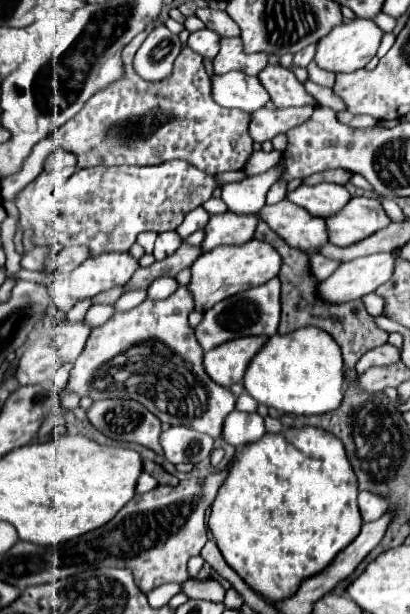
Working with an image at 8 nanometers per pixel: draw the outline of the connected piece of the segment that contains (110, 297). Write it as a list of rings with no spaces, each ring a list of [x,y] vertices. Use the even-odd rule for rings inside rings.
[[[111,289],[111,291],[105,291],[105,293],[99,293],[91,299],[91,303],[105,303],[105,305],[111,305],[115,303],[119,297],[121,297],[123,289]]]

